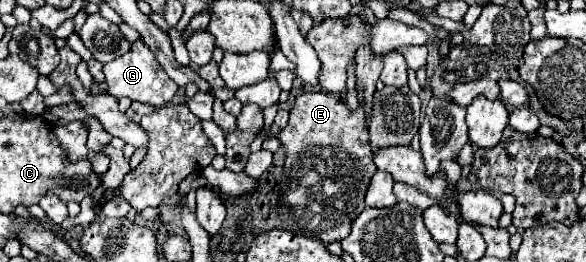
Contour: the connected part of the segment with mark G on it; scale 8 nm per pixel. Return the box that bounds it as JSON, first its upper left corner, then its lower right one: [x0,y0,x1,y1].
[103,41,177,107]

